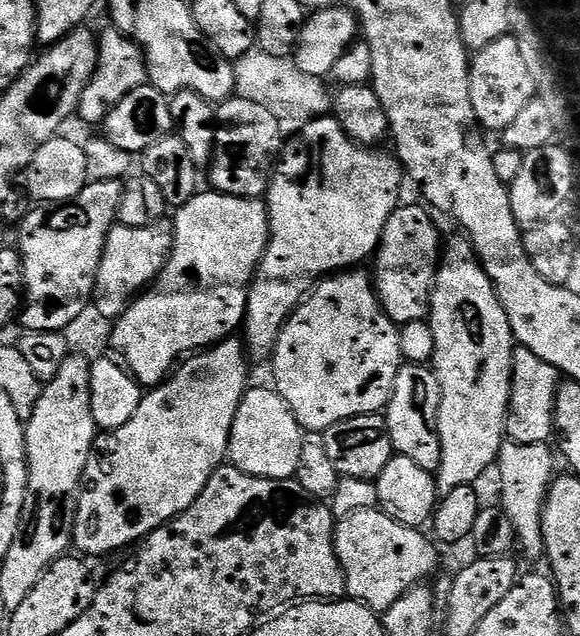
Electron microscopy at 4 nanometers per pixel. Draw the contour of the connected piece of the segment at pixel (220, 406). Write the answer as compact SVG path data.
M230 337L224 343L218 343L215 347L210 347L188 356L172 372L170 378L152 388L142 398L139 409L135 409L135 417L131 417L131 421L127 421L127 425L119 425L119 429L98 434L97 440L93 442L93 452L89 455L85 475L81 478L81 486L77 497L77 515L73 518L72 546L74 548L78 547L82 551L78 551L82 556L109 555L112 551L121 551L124 547L131 546L130 548L132 548L134 545L140 544L146 535L151 534L155 529L159 529L164 523L169 523L177 515L181 515L197 500L199 493L203 493L207 481L216 473L217 468L226 462L229 453L231 425L235 421L235 413L239 409L241 398L245 396L246 390L251 383L251 380L249 380L249 367L245 364L245 359L247 360L247 352L242 340L237 337Z

